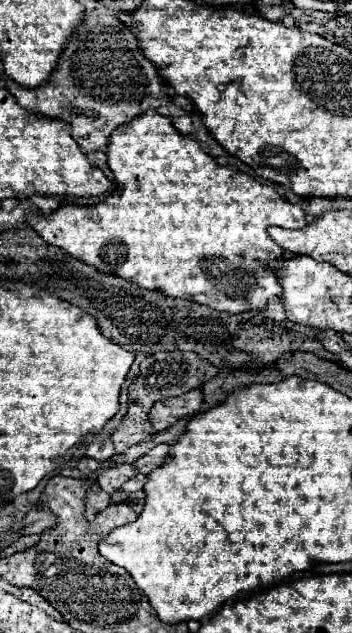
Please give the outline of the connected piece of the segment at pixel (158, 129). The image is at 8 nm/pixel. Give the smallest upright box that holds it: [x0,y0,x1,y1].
[27,110,307,314]

